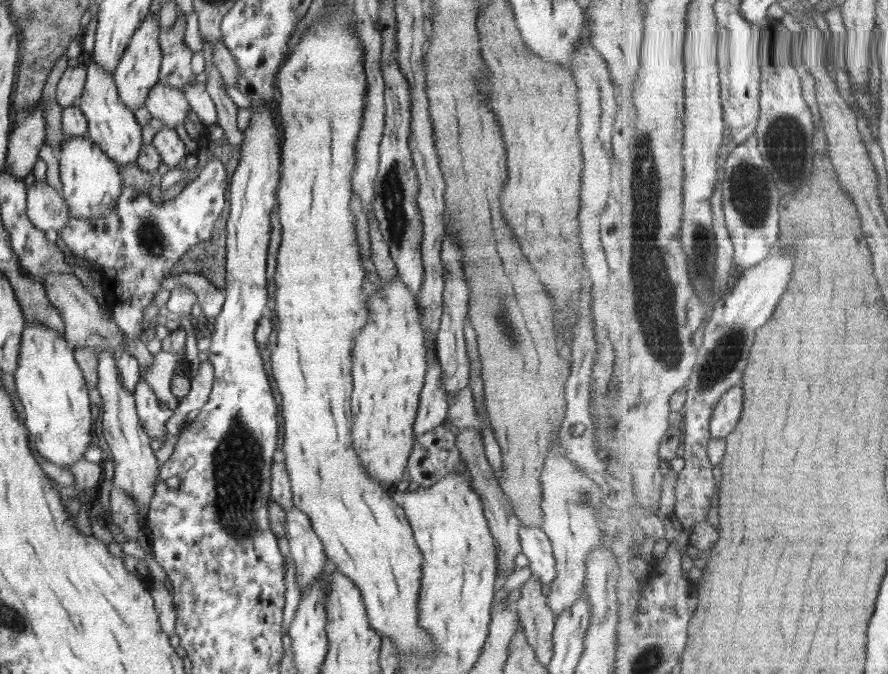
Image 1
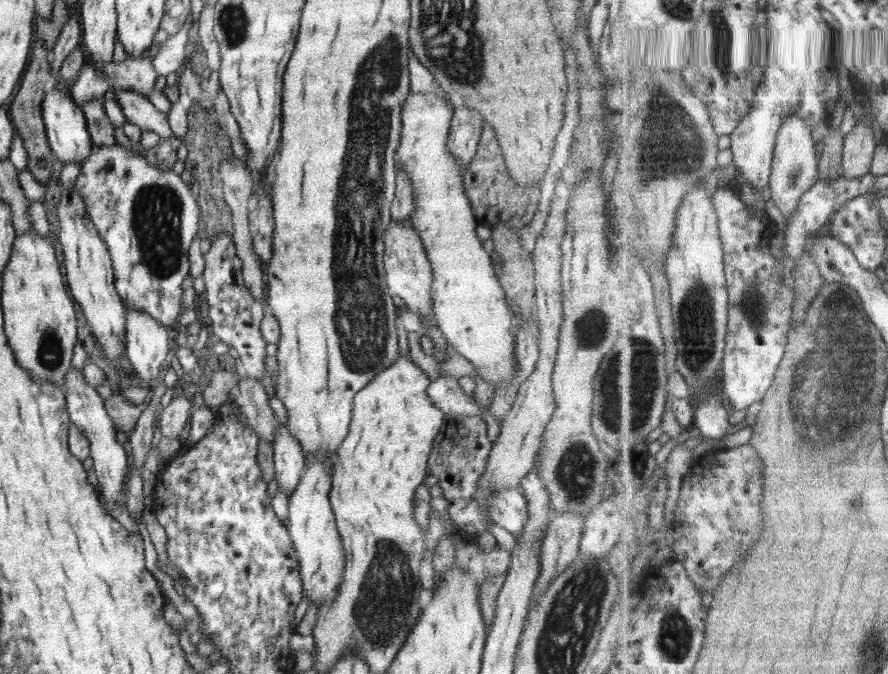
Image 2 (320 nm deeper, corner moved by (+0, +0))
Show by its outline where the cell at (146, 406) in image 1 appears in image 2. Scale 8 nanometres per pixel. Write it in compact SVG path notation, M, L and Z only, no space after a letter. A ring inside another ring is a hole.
M123 303L125 310L125 347L126 356L133 366L132 372L142 381L156 380L165 371L166 354L168 354L168 330L147 312L133 309Z

